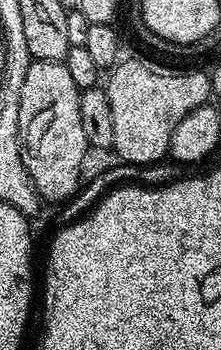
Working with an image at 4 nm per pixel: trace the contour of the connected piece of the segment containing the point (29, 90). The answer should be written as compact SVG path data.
M32 60L22 81L22 94L18 102L18 130L20 131L20 153L22 162L30 174L33 186L41 201L65 202L75 196L82 184L80 171L84 168L84 155L90 152L86 134L82 130L82 117L78 114L81 88L74 86L70 70L58 60Z

